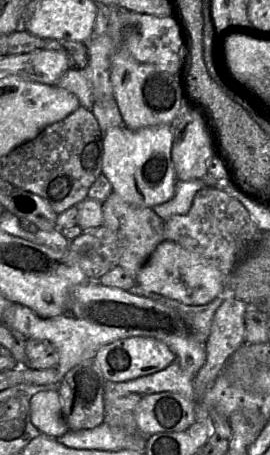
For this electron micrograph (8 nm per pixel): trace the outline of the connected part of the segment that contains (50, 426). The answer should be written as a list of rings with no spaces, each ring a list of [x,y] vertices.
[[[56,390],[38,392],[30,400],[31,421],[41,433],[60,438],[67,432],[60,408]]]

